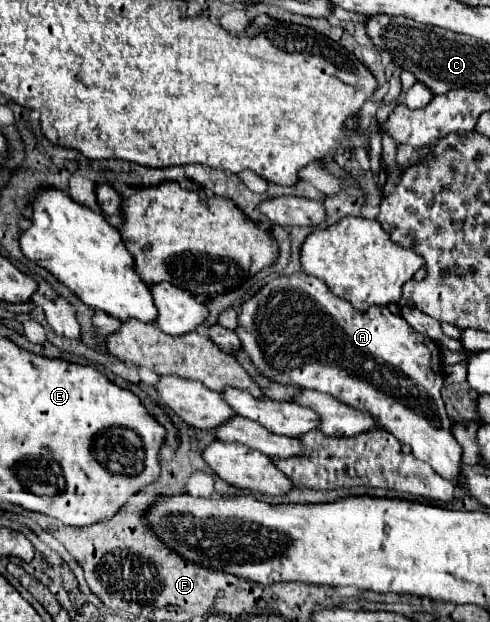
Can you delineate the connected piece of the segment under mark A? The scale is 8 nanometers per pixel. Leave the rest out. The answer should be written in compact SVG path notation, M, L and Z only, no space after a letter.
M293 273L273 279L243 303L235 333L243 341L243 351L249 353L251 361L265 377L285 385L295 383L305 389L329 393L343 403L351 403L351 407L371 411L383 429L393 433L399 443L413 449L417 459L429 463L443 479L459 479L463 449L451 433L451 423L441 399L443 365L439 345L417 333L401 315L393 315L387 307L371 307L371 311L361 313L345 299L333 295L321 279L307 273Z

